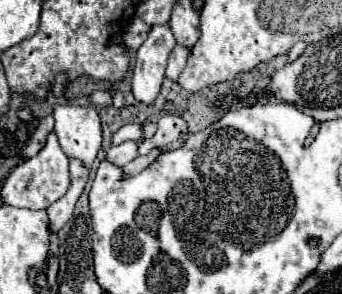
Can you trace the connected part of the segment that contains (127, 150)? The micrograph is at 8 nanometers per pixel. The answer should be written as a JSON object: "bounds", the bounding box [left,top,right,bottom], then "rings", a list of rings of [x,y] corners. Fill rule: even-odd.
{"bounds":[107,142,137,166],"rings":[[[123,142],[123,144],[111,146],[107,150],[107,158],[113,160],[113,164],[117,164],[117,166],[125,166],[135,156],[137,156],[137,142]]]}

